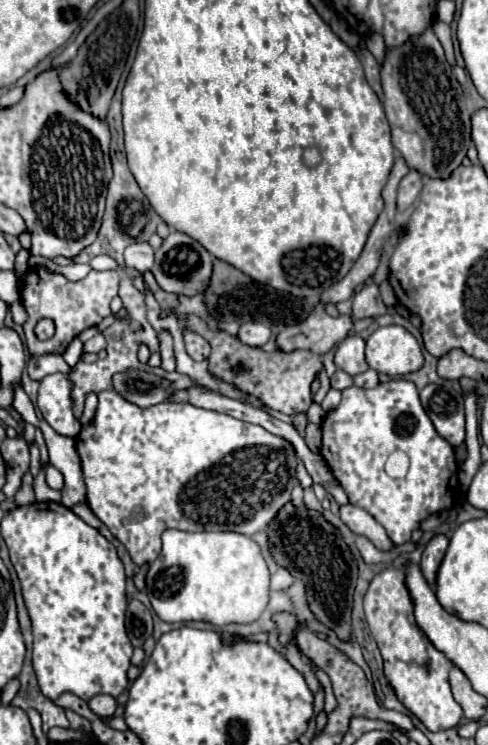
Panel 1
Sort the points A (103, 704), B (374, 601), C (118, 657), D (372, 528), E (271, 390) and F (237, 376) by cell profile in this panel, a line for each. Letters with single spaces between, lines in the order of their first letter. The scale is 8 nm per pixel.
A
B
C
D
E F

